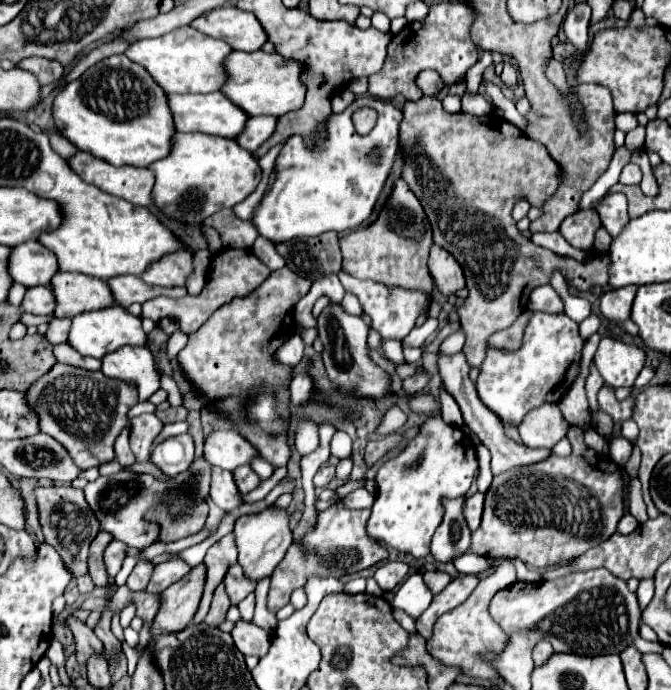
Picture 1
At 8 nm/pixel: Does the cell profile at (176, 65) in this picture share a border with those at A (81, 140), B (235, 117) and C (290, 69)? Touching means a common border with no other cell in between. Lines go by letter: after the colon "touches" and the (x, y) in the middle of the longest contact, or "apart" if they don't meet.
A: touches (147, 73)
B: touches (193, 92)
C: touches (223, 69)

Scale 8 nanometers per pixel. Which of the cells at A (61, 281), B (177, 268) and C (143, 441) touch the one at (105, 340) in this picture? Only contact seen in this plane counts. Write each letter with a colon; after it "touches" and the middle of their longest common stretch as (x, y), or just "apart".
A: touches (93, 310)
B: apart
C: apart

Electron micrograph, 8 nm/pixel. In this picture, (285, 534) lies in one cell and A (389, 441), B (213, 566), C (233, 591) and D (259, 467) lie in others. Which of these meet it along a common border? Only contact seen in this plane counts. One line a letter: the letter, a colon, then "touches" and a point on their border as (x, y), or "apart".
A: apart
B: touches (235, 547)
C: touches (244, 575)
D: apart

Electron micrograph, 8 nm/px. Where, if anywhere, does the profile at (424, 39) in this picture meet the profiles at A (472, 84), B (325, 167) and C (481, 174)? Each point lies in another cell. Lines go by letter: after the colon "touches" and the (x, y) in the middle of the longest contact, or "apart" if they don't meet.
A: touches (468, 69)
B: touches (378, 97)
C: touches (414, 100)

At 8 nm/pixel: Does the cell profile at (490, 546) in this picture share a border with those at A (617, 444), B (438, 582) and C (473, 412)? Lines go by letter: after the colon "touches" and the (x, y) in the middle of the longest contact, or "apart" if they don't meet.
A: touches (614, 462)
B: apart
C: touches (524, 465)

